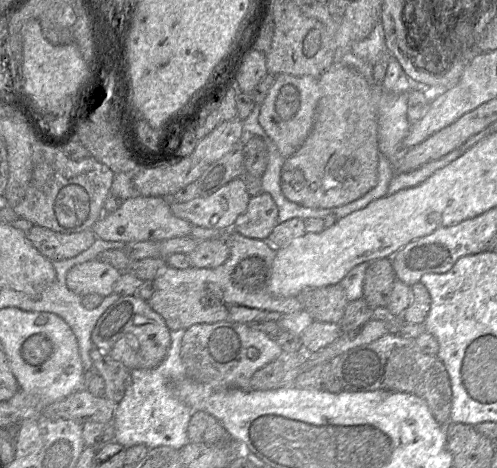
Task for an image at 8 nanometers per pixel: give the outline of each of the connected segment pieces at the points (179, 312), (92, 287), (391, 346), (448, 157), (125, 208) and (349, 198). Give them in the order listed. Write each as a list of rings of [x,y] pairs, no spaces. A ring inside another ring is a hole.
[[[230,230],[227,234],[225,234],[224,232],[223,237],[227,242],[230,253],[229,253],[229,257],[222,265],[216,268],[195,268],[190,266],[185,269],[177,269],[167,265],[166,268],[153,280],[154,292],[151,298],[147,302],[149,303],[151,308],[164,319],[170,331],[178,330],[178,329],[187,329],[194,324],[213,324],[216,322],[250,323],[252,321],[267,321],[267,320],[278,321],[281,317],[287,314],[291,314],[303,310],[303,305],[298,300],[297,297],[277,297],[273,295],[269,290],[271,269],[272,269],[273,260],[276,255],[276,248],[274,246],[268,243],[267,240],[247,238],[242,236],[238,232],[232,230]]]
[[[90,260],[72,267],[66,276],[67,287],[79,296],[98,294],[102,297],[113,293],[113,286],[122,272],[112,265]]]
[[[386,334],[371,343],[348,350],[332,363],[334,379],[345,391],[391,390],[413,394],[427,403],[438,423],[446,425],[450,422],[452,390],[448,372],[437,355],[422,352],[415,339]]]
[[[456,148],[451,152],[443,155],[442,157],[429,161],[416,169],[411,170],[408,173],[402,173],[391,177],[391,181],[388,186],[387,195],[392,195],[401,189],[414,187],[425,181],[438,169],[448,165],[458,157],[460,157],[465,151]]]
[[[136,195],[125,199],[119,209],[103,216],[91,228],[97,238],[106,241],[139,242],[164,241],[176,237],[189,236],[192,224],[174,216],[170,203],[163,197],[142,197]]]
[[[334,62],[319,78],[319,86],[321,96],[318,101],[315,119],[311,132],[301,145],[301,147],[291,156],[285,158],[280,175],[280,187],[283,195],[289,201],[296,203],[306,208],[333,208],[346,205],[357,200],[365,195],[369,190],[374,188],[378,180],[378,162],[379,162],[379,147],[378,147],[378,118],[376,111],[371,102],[371,85],[355,70],[343,64]],[[328,161],[333,161],[333,166],[327,167]]]

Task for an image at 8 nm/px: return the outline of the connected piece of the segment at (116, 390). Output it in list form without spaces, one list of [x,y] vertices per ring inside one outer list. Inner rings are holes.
[[[93,347],[90,351],[93,369],[104,381],[104,397],[114,403],[123,398],[129,384],[129,369],[121,362]]]

